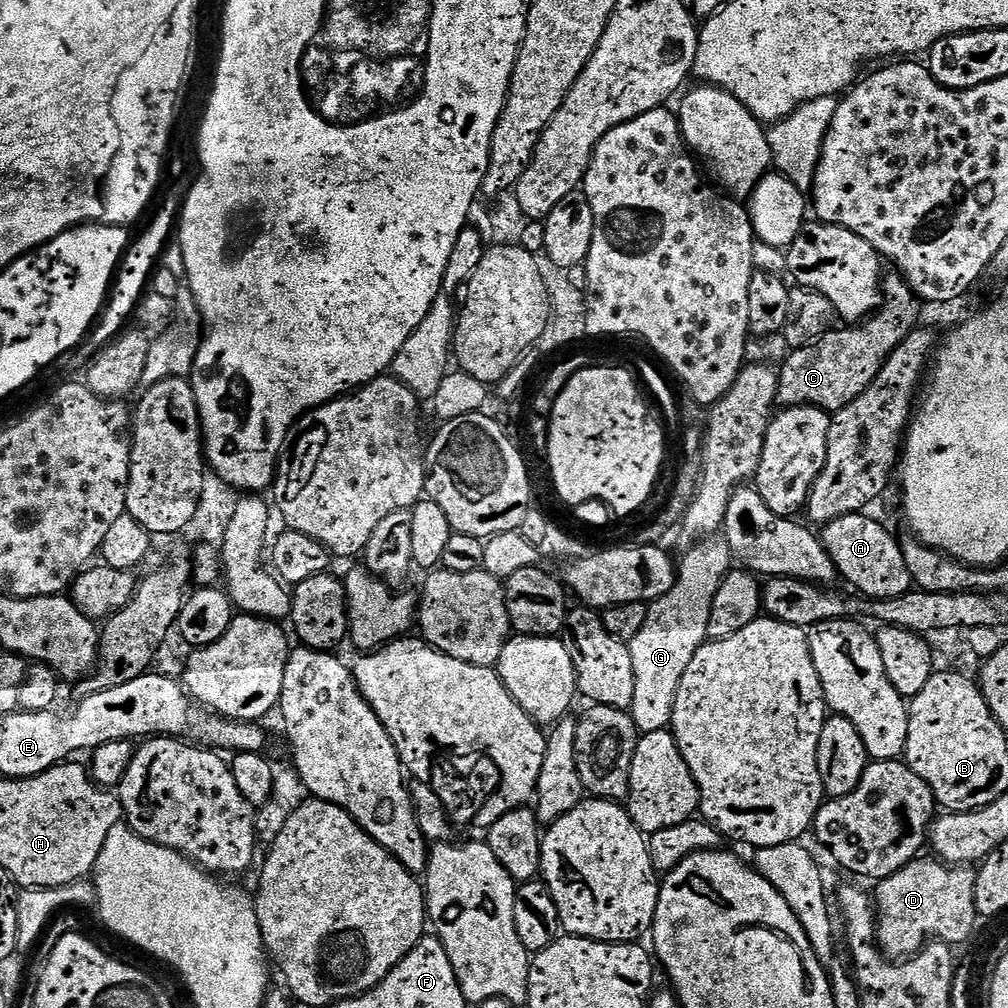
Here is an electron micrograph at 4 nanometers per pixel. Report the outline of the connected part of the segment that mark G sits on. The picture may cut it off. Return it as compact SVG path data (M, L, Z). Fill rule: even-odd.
M709 537L689 548L692 549L680 560L674 586L649 605L646 626L628 644L635 672L634 702L630 711L641 733L666 730L671 725L682 676L708 638L714 595L734 566L732 551L723 537Z

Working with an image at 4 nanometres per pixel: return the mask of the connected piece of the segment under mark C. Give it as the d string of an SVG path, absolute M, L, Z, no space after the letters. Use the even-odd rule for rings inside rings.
M892 270L889 276L887 273L882 284L883 303L871 318L855 326L837 327L827 332L823 340L804 348L791 349L778 368L778 400L781 405L811 404L831 414L842 410L842 406L850 406L850 402L865 392L870 382L874 382L888 355L917 327L916 319L922 307L912 285L899 271Z

